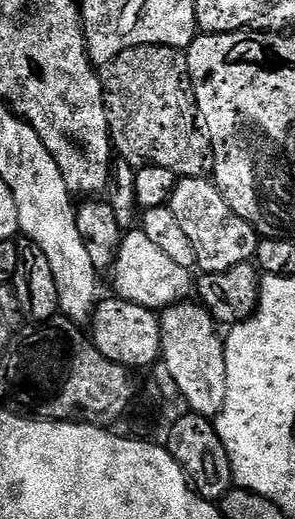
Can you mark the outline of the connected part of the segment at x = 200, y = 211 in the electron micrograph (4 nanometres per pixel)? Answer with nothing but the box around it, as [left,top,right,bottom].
[167,178,259,273]

